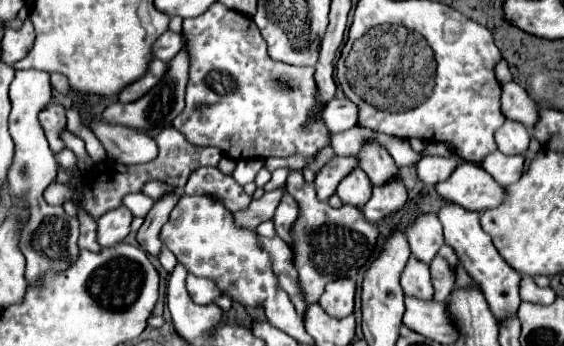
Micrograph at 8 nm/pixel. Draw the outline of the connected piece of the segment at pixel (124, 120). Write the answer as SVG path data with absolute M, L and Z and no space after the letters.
M184 37L184 47L182 51L168 63L168 71L164 75L164 79L150 89L144 97L140 97L138 101L132 103L114 103L110 105L98 119L106 121L106 123L118 123L118 125L126 125L132 129L148 129L148 135L154 137L160 129L164 129L164 119L166 125L172 125L174 117L178 113L182 113L184 109L184 95L186 95L186 85L188 85L188 71L190 71L190 55L188 55L188 45L186 45L186 37Z

